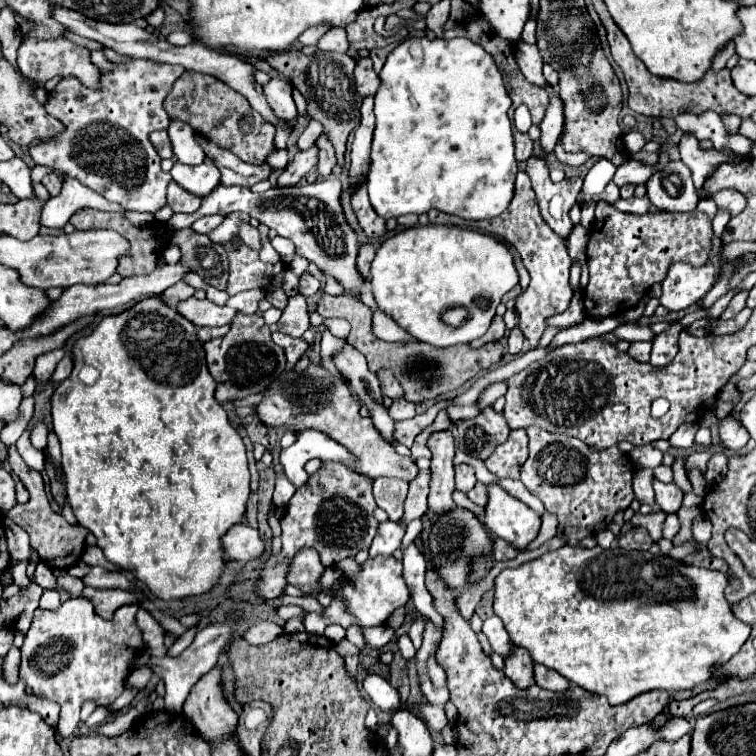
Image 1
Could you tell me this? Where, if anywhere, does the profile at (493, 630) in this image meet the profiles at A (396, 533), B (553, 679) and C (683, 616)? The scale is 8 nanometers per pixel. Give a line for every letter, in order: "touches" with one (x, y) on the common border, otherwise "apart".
A: apart
B: apart
C: touches (504, 627)

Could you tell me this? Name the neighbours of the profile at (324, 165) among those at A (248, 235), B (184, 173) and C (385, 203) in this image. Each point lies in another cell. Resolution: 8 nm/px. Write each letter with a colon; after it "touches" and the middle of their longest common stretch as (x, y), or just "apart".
A: apart
B: apart
C: apart

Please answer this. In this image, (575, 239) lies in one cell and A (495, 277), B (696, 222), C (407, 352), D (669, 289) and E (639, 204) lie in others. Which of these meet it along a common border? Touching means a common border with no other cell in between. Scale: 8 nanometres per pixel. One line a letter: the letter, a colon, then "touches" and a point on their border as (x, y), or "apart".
A: apart
B: touches (586, 259)
C: apart
D: apart
E: apart

